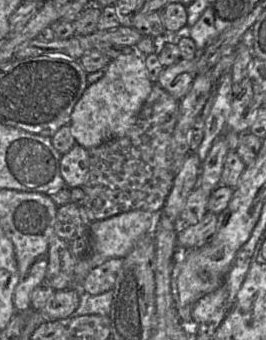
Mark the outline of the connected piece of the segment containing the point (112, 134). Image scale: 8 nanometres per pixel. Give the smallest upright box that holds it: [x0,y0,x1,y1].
[71,53,153,149]

